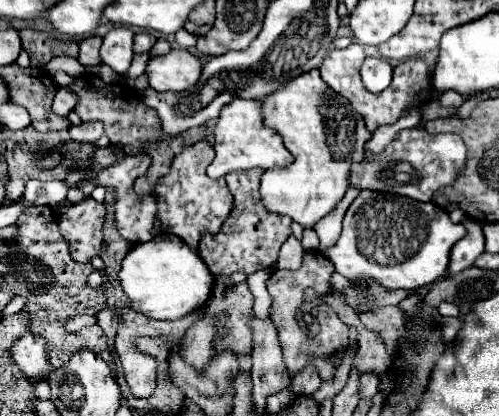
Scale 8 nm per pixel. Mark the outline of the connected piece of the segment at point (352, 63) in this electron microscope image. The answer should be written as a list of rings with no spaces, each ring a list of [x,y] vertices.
[[[351,43],[347,49],[333,49],[325,59],[323,59],[323,65],[321,65],[321,79],[325,83],[329,83],[329,87],[345,97],[349,101],[349,105],[365,119],[365,127],[367,131],[375,131],[377,127],[381,125],[391,125],[395,123],[403,111],[407,109],[423,109],[427,101],[431,101],[431,95],[433,95],[433,85],[431,85],[431,71],[427,67],[427,63],[419,57],[411,57],[403,63],[399,63],[393,71],[393,81],[391,85],[381,91],[381,93],[371,93],[365,89],[363,81],[361,81],[361,75],[359,75],[359,67],[365,59],[365,53],[363,53],[363,47],[359,43]]]

